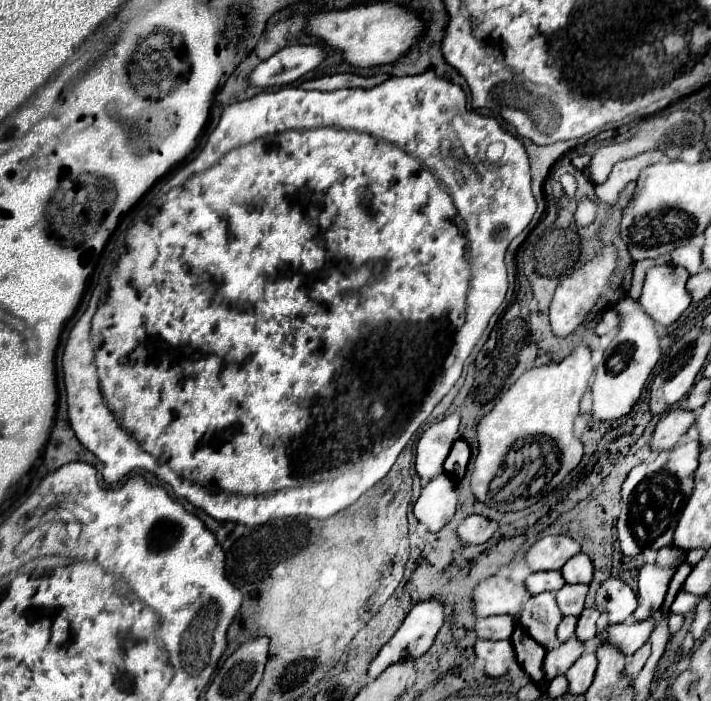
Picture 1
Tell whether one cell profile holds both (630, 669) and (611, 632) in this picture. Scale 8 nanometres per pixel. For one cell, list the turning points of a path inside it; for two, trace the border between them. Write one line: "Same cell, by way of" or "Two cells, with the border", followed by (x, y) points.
Two cells, with the border (627, 658), (631, 657), (633, 654), (635, 654), (637, 650), (639, 650), (639, 648), (641, 648), (641, 646), (644, 646), (648, 641), (650, 641)

